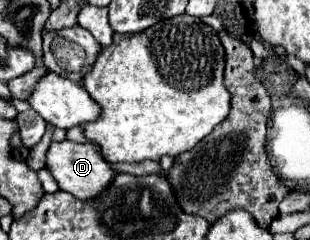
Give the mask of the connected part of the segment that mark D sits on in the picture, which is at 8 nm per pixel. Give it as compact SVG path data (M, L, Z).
M62 141L62 143L52 143L48 153L46 153L46 167L50 169L52 177L58 181L62 191L68 191L70 195L76 195L78 199L92 201L100 193L108 189L108 185L114 181L116 173L112 171L110 163L102 157L98 147L90 143L72 143L72 141Z

